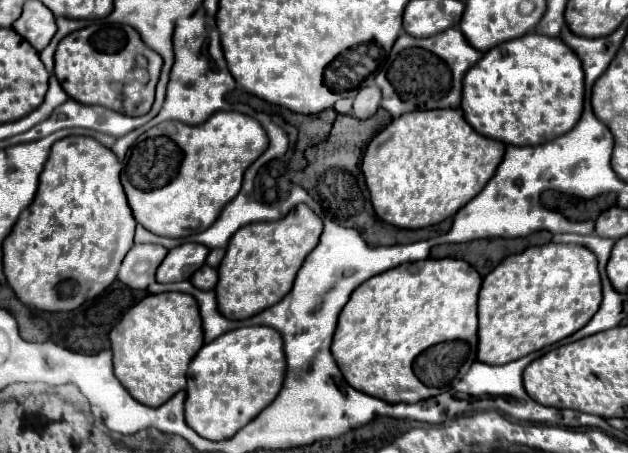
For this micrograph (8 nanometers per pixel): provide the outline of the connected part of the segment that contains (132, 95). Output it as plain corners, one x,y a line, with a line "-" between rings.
95,22
65,36
55,52
55,76
63,90
82,104
105,106
119,114
143,116
155,100
163,58
131,26

